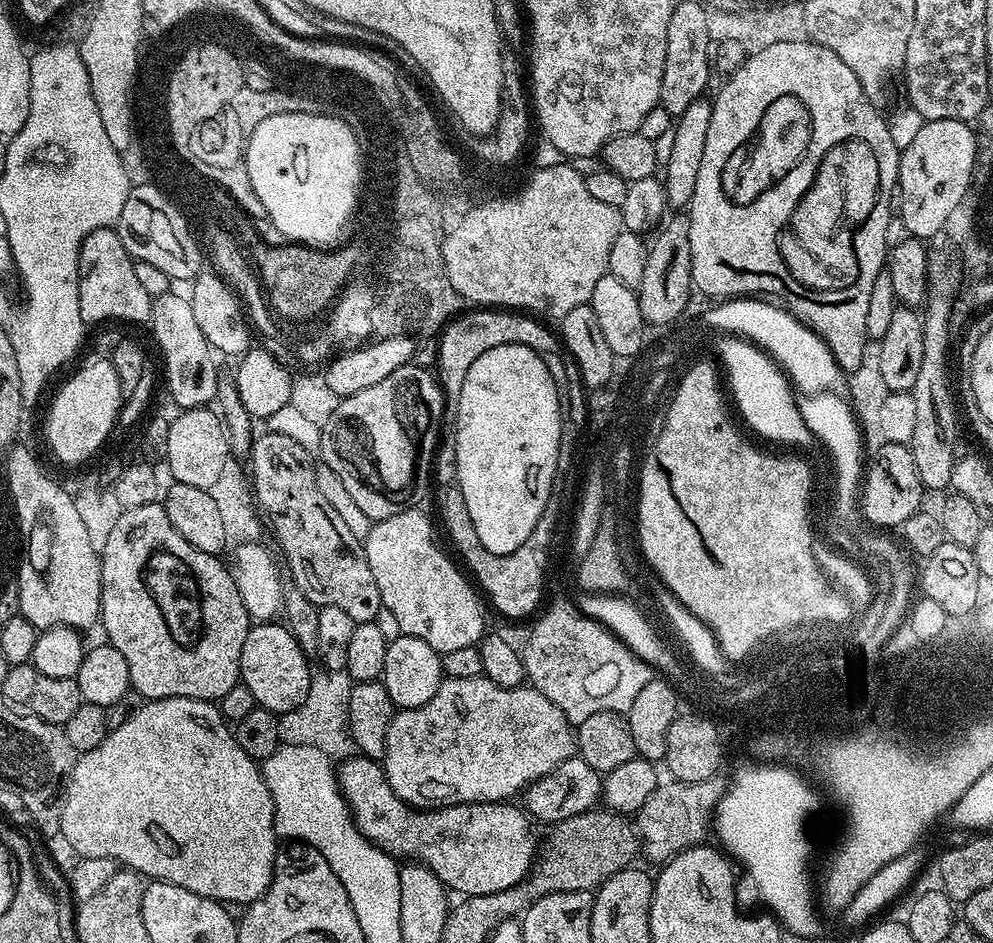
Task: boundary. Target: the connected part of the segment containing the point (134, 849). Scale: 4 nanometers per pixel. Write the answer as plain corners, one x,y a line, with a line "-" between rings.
177,696
141,703
140,709
133,712
126,722
122,722
122,726
109,731
102,746
94,746
94,750
77,755
74,770
68,775
66,787
62,792
59,835
64,836
65,842
77,852
77,857
110,858
115,860
117,865
138,872
149,881
165,880
168,884
194,890
194,894
218,900
225,906
250,905
268,889
278,851
278,837
274,826
274,798
270,798
261,765
252,760
250,754
242,750
242,746
238,746
235,731
230,727
229,721
220,715
220,709
213,701

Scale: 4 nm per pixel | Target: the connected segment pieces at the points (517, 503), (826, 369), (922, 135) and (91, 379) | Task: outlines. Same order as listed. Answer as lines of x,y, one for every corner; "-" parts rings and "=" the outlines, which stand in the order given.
525,344
494,346
466,370
462,398
456,415
457,464
455,483
466,500
479,541
492,554
506,555
534,530
538,518
553,499
552,483
557,483
562,441
562,392
556,388
546,362
=
728,298
716,305
719,311
712,313
709,319
721,325
734,326
734,330
749,341
753,342
757,337
764,341
767,345
764,352
775,352
779,367
793,385
797,384
801,388
801,393
840,394
845,391
846,373
843,368
836,365
832,351
807,324
800,323
791,312
764,298
=
926,120
922,126
922,130
918,130
914,142
910,142
910,146
902,149
900,154
900,178
898,181
898,220
904,223
904,232
909,236
917,238
933,238
944,226
949,224
953,219
952,211
959,209
963,202
963,196
973,187
974,173
976,170
976,133
971,123
963,120
=
111,359
92,360
60,388
48,412
48,444
64,464
88,460
104,444
121,415
122,401
118,374

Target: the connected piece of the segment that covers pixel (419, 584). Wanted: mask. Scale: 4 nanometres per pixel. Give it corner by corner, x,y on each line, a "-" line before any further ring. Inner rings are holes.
419,507
407,508
402,514
375,521
362,542
366,562
370,562
370,570
374,574
374,582
378,582
383,611
392,615
393,622
400,627
397,629
403,635
422,638
422,642
429,644
435,652
443,654
462,646
477,647
486,632
484,612
480,609
481,597
473,581
463,571
460,573
452,565
451,558
436,545
436,540
432,537
432,524
428,521
427,514
420,511

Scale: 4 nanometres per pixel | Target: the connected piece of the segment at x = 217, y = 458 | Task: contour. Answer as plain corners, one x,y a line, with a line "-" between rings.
211,407
186,408
171,417
169,437
164,456
168,460
168,472
178,484
210,489
222,474
230,459
228,432
221,417

